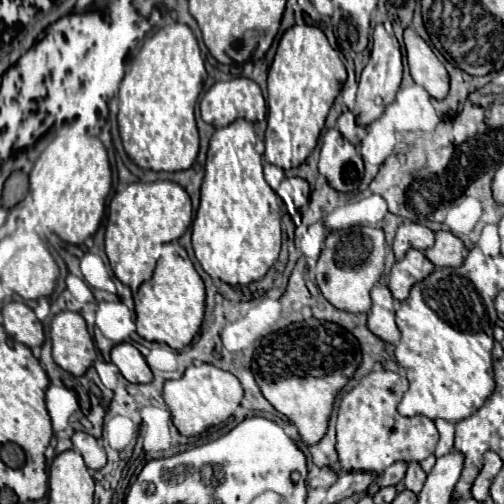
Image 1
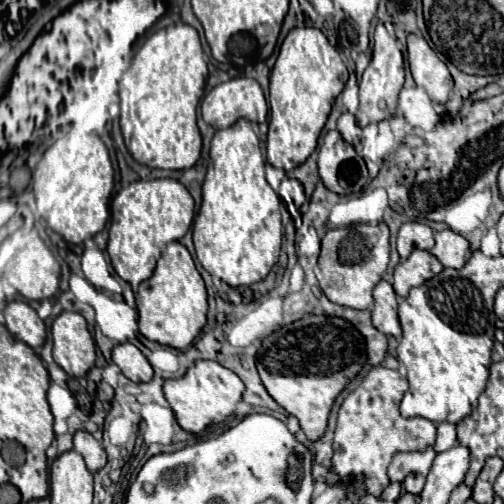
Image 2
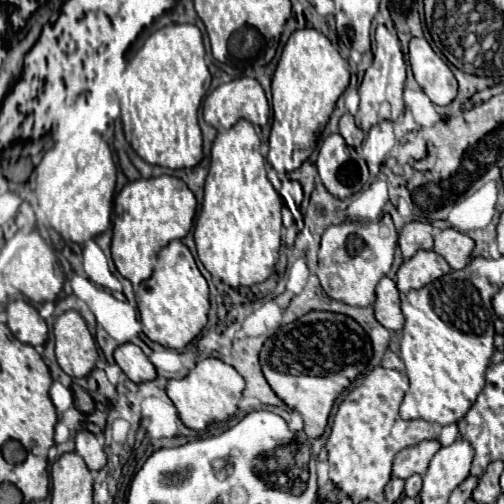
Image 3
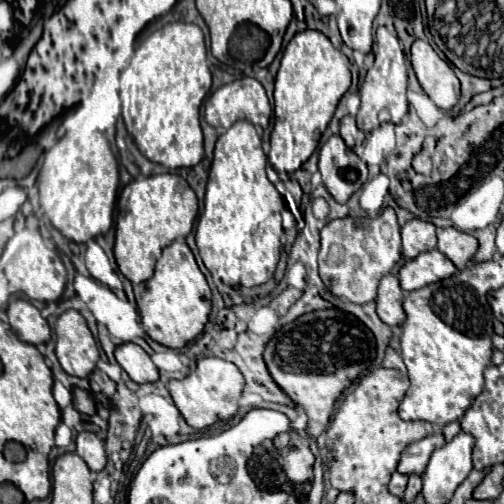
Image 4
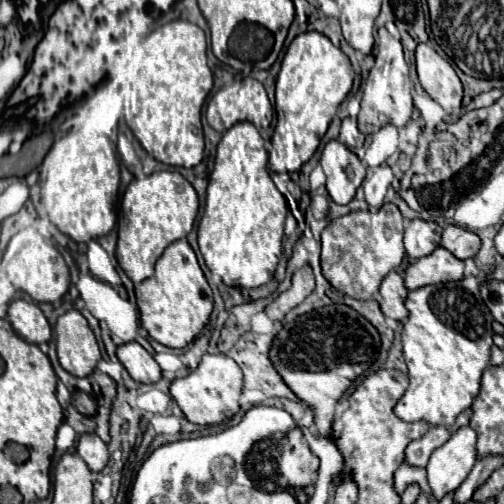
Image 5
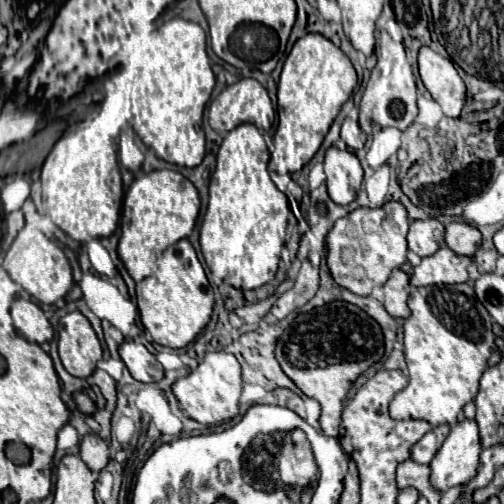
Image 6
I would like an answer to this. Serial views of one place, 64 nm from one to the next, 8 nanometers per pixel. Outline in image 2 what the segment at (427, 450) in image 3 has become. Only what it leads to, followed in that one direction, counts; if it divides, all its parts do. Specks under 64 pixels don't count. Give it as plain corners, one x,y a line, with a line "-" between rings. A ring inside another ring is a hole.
428,446
424,452
398,452
394,455
391,463
390,470
388,470
388,476
390,476
390,482
402,482
408,474
428,474
430,472
430,466
432,466
432,460
434,460
436,452
434,452
434,446

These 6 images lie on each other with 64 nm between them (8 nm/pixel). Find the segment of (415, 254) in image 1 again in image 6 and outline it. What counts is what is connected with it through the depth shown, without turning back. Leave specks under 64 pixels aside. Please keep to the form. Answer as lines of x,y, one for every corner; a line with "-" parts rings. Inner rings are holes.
442,246
436,254
422,258
422,264
410,274
412,286
432,286
432,284
462,284
468,282
470,256
458,256
448,246

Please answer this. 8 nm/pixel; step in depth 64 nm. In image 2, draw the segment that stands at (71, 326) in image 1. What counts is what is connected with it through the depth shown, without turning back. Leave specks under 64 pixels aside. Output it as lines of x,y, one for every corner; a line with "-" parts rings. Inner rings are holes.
62,312
52,324
54,360
70,376
86,376
96,360
96,344
78,312

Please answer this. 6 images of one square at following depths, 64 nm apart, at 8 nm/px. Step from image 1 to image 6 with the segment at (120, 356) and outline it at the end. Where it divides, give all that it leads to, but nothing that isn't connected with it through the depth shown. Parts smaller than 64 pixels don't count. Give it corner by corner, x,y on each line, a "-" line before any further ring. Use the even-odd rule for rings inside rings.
126,340
120,346
120,356
136,380
140,380
140,382
162,380
162,376
164,376
162,364
156,360
154,354
148,352
148,348
142,342

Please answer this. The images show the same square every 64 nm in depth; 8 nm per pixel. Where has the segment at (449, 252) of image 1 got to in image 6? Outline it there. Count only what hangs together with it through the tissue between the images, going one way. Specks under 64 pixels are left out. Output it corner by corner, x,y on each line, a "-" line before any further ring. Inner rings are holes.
450,222
446,226
446,246
460,256
474,256
482,244
478,228
466,222

